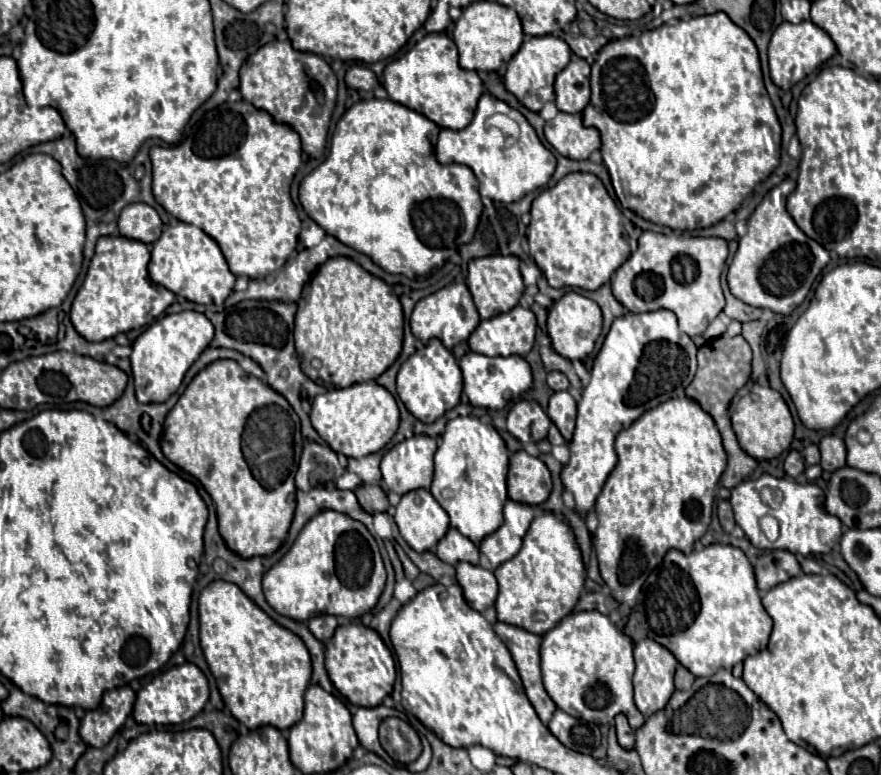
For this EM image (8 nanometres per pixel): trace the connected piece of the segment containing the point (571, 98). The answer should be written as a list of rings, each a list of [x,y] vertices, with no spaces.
[[[581,57],[571,59],[571,63],[555,77],[555,105],[565,113],[581,113],[589,103],[589,63]]]

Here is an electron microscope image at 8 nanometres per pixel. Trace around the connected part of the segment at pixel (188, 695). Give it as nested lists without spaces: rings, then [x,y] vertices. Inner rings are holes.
[[[193,663],[177,665],[165,673],[155,675],[147,685],[137,691],[133,717],[143,725],[175,725],[195,717],[209,701],[209,683],[203,671]]]

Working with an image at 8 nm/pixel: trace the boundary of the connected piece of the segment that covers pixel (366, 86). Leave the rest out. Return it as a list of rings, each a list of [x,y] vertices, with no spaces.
[[[353,65],[347,69],[347,75],[345,75],[345,81],[349,87],[353,89],[359,89],[359,91],[371,91],[375,87],[379,87],[379,81],[375,77],[375,73],[365,67],[365,65]]]

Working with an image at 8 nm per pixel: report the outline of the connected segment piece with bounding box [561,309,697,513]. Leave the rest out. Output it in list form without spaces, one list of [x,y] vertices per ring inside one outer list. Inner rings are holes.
[[[657,309],[657,311],[649,311],[649,313],[625,313],[613,321],[613,325],[603,341],[603,347],[593,361],[591,379],[583,387],[581,401],[577,403],[577,427],[575,427],[573,439],[569,443],[571,459],[569,459],[569,465],[563,467],[563,471],[561,471],[561,481],[563,481],[565,489],[573,493],[579,513],[589,513],[589,509],[593,509],[595,499],[597,499],[607,475],[613,471],[613,467],[617,463],[617,453],[613,447],[617,433],[621,429],[629,427],[639,415],[657,407],[659,403],[663,403],[671,397],[683,397],[685,387],[695,377],[695,369],[697,369],[695,355],[697,355],[697,347],[689,335],[679,331],[677,317],[673,311]]]

